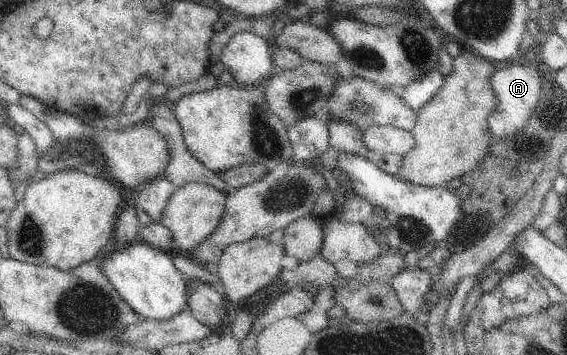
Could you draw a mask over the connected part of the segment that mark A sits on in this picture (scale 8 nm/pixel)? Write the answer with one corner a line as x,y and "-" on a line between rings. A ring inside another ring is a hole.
534,60
517,61
508,65
498,66
491,77
491,84
498,100
497,108
488,120
487,132
492,134
493,141
504,136
511,136
519,132
531,118
541,98
541,77

